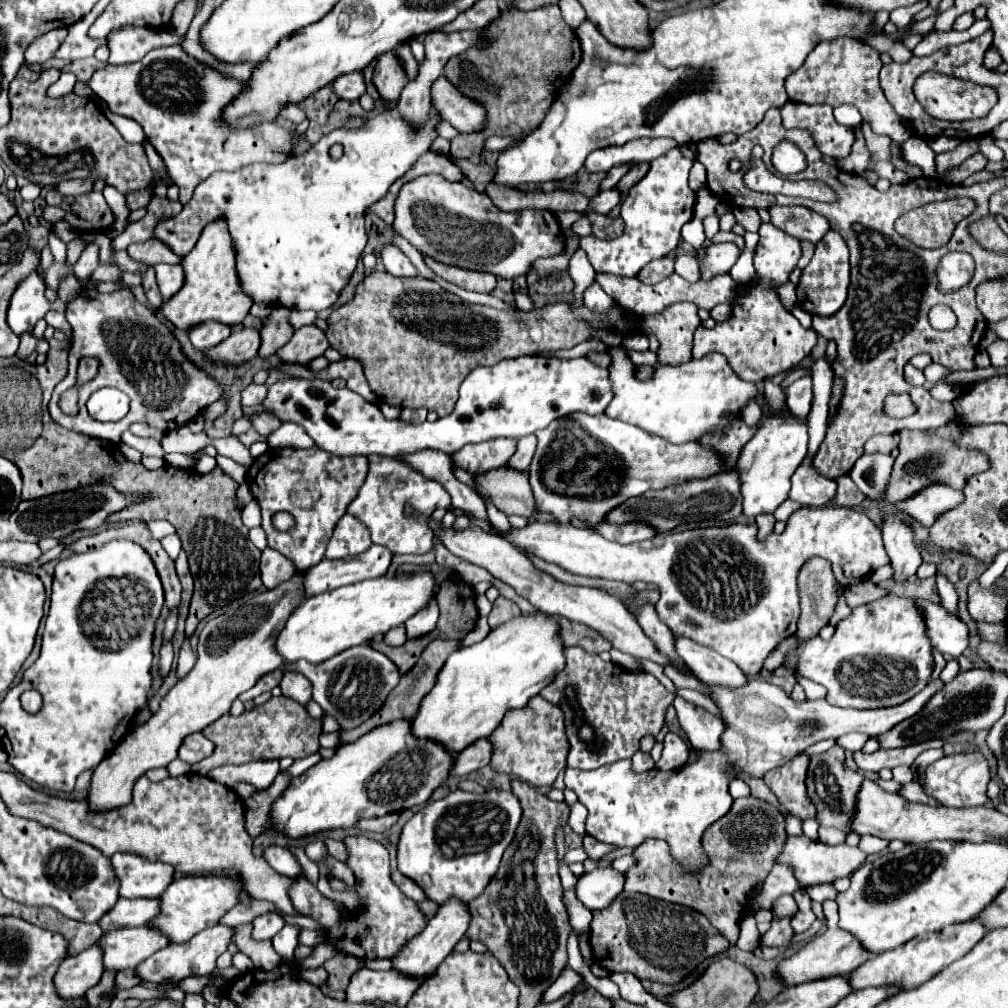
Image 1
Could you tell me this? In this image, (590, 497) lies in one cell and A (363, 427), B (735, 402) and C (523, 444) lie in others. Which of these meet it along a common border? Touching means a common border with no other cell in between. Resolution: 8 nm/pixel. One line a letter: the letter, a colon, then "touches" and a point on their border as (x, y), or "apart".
A: touches (567, 415)
B: touches (647, 430)
C: touches (534, 451)

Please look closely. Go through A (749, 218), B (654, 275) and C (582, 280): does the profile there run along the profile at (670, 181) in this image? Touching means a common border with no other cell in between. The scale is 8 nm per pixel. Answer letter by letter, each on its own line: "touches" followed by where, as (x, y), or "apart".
A: apart
B: touches (649, 262)
C: touches (588, 259)

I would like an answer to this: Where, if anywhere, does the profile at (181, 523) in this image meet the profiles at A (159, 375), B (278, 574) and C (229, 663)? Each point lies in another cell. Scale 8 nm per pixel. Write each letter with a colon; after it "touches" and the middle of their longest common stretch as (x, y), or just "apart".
A: touches (67, 428)
B: touches (260, 571)
C: touches (255, 592)

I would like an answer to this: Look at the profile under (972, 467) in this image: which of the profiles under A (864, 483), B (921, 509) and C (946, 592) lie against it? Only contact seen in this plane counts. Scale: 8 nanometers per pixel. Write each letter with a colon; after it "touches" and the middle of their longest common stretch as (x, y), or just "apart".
A: touches (887, 478)
B: touches (926, 485)
C: apart

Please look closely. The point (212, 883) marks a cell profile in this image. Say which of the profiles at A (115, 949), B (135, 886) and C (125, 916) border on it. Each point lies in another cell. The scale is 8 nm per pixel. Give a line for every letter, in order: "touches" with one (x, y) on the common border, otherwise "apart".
A: touches (158, 932)
B: touches (166, 887)
C: touches (156, 913)

